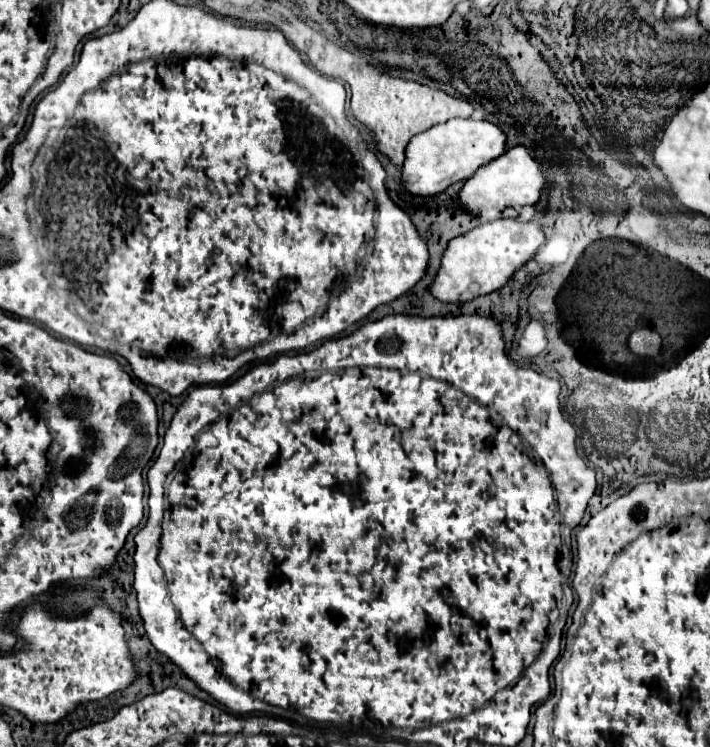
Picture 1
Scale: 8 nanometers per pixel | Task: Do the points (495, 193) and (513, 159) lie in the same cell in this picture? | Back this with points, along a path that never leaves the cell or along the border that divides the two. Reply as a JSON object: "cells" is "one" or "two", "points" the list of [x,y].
{"cells":"one","points":[[506,177]]}

